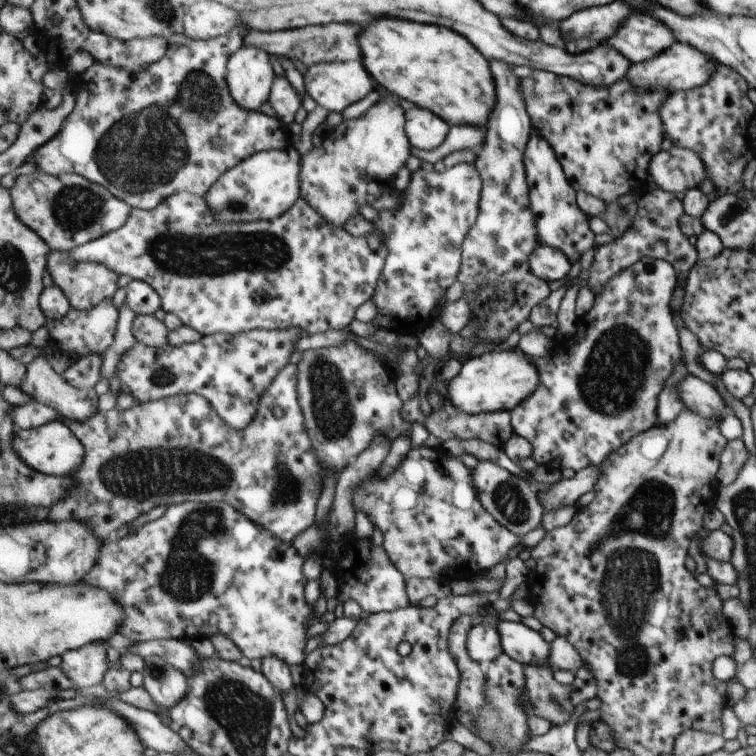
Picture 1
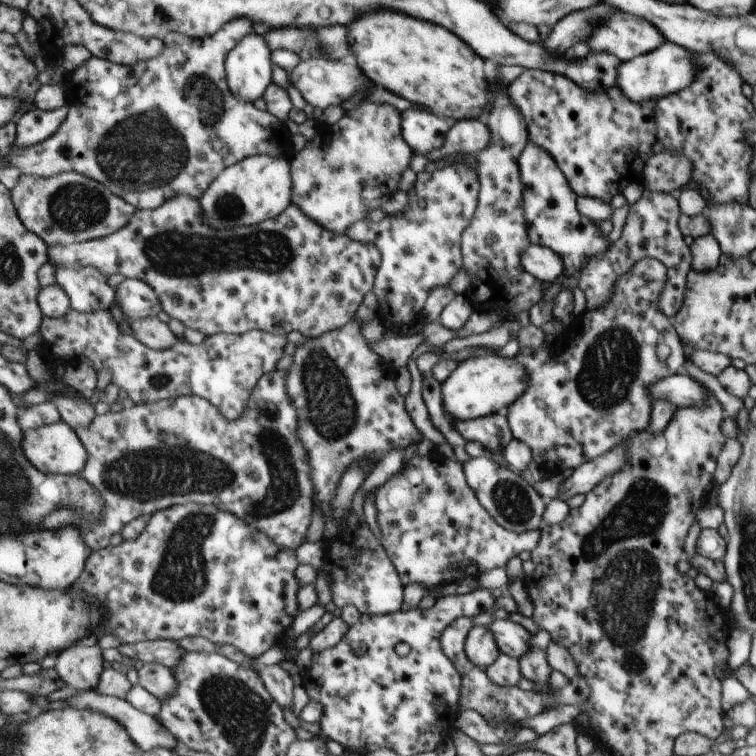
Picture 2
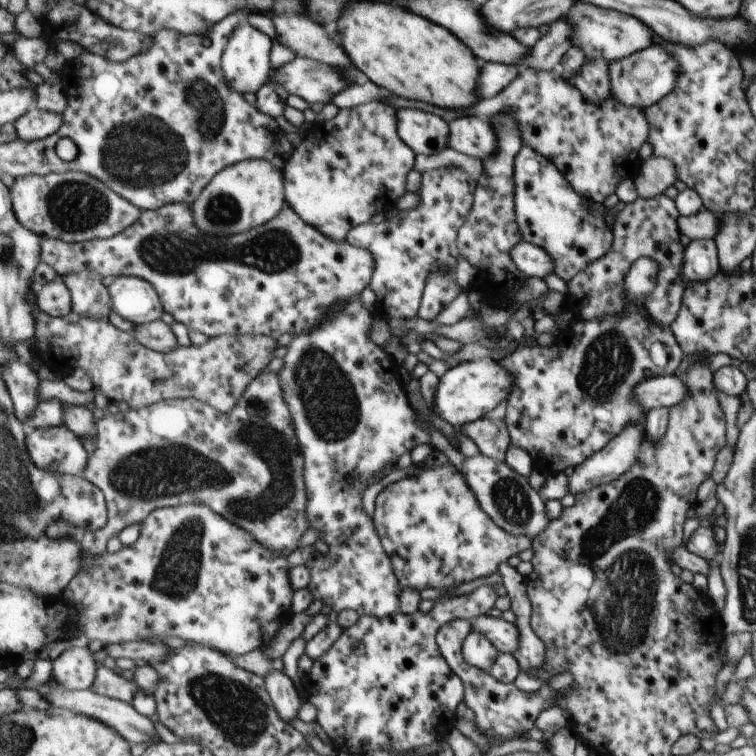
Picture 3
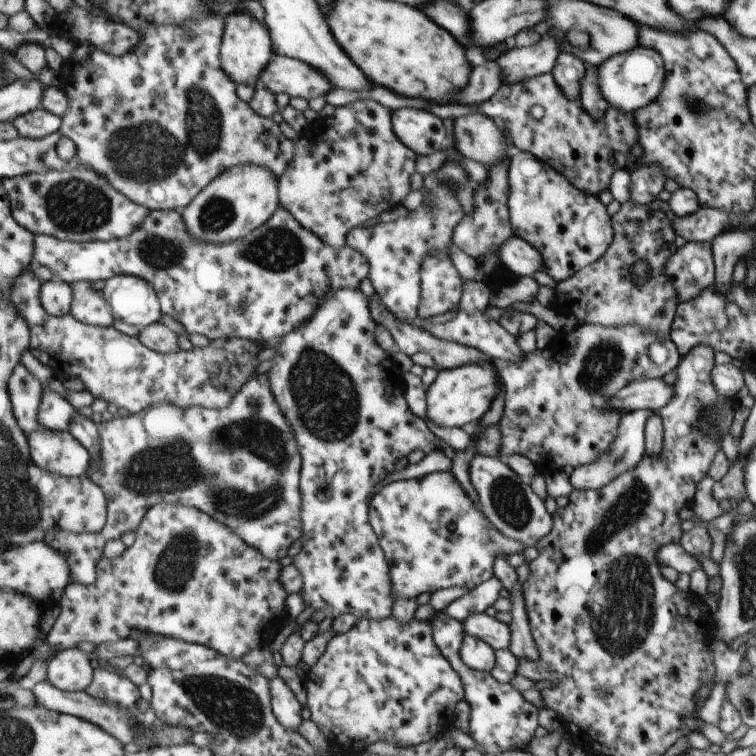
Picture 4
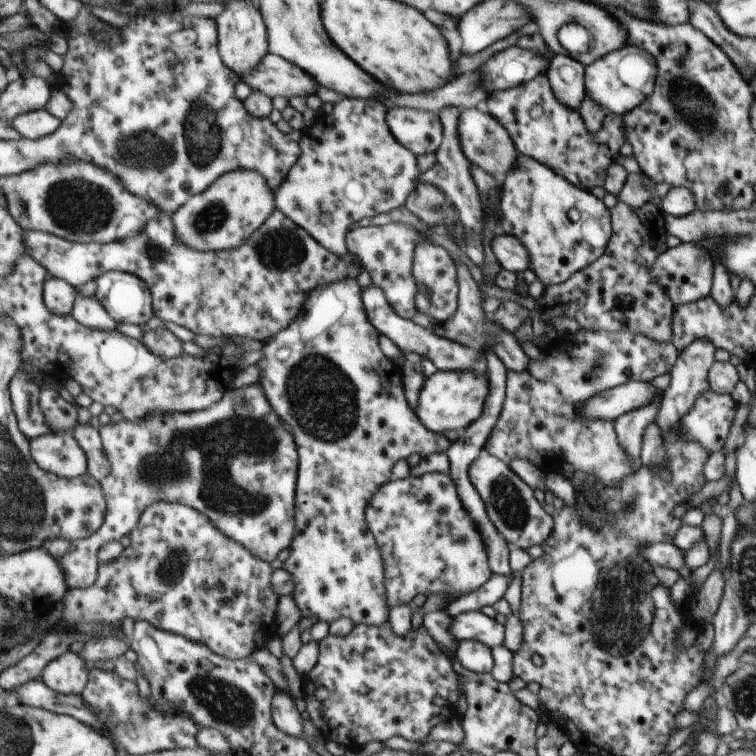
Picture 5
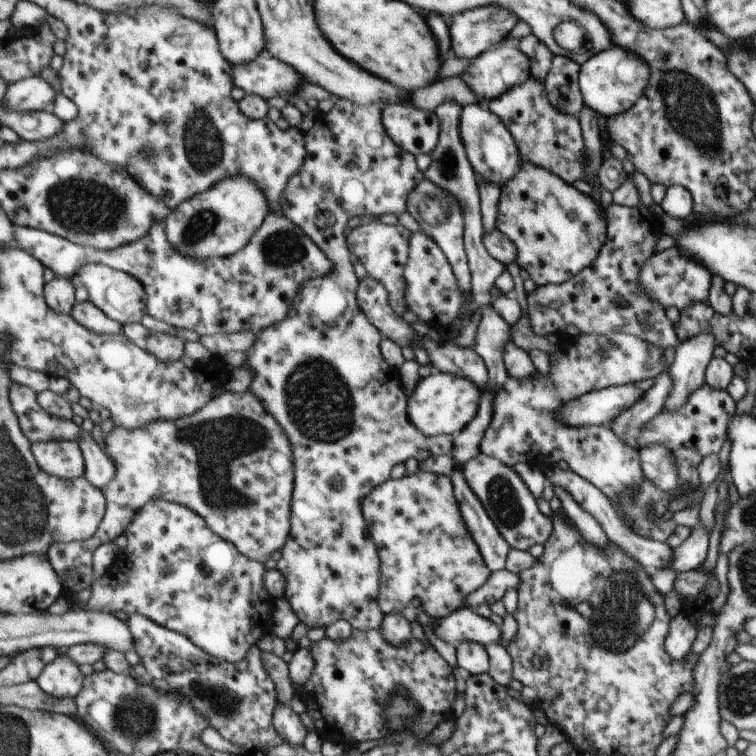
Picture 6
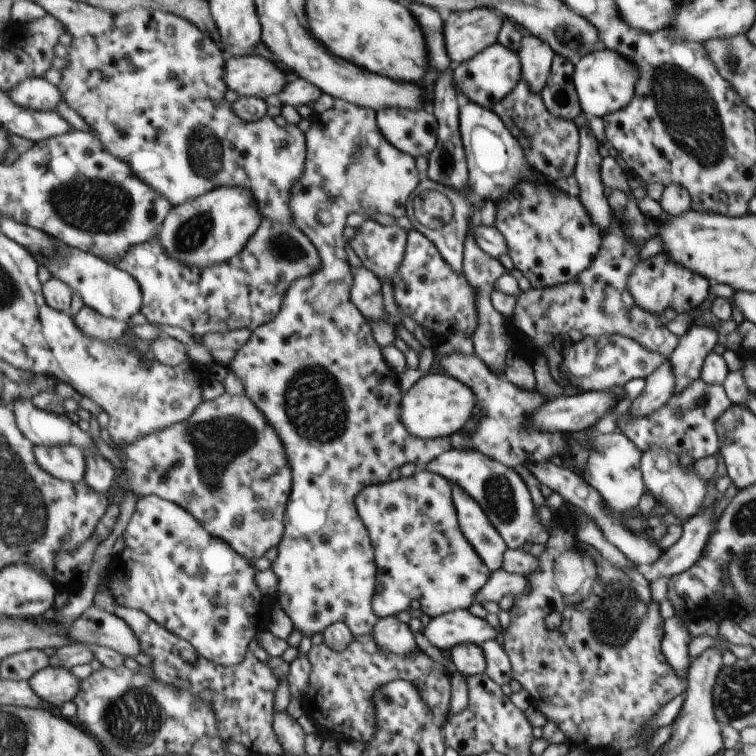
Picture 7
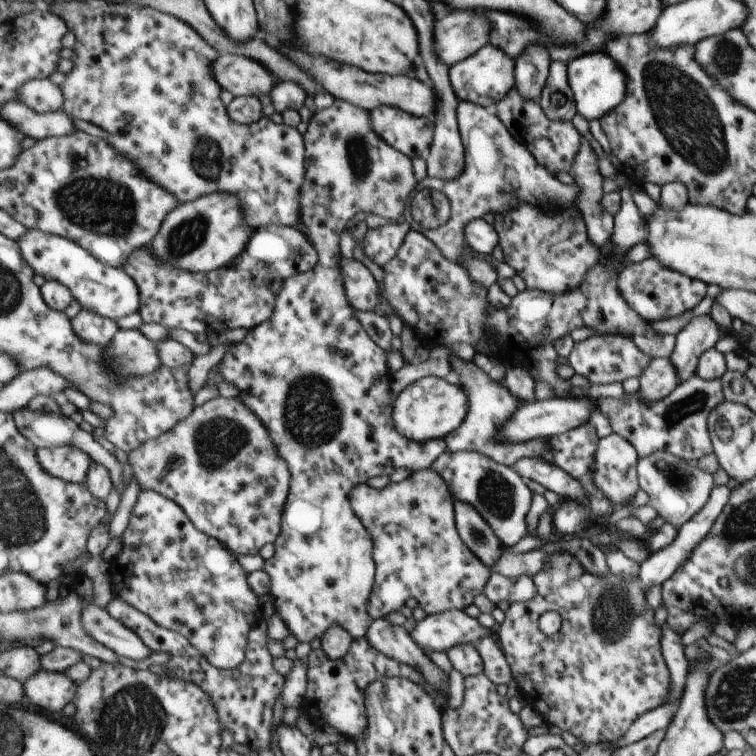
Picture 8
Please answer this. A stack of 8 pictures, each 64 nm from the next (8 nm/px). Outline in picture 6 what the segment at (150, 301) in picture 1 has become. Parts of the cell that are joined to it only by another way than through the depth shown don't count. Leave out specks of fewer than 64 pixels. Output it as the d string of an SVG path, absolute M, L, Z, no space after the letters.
M84 264L76 276L74 282L76 286L86 286L89 291L89 300L92 300L96 306L100 306L108 316L121 322L123 325L132 324L132 322L142 322L144 316L150 314L148 302L150 294L146 290L143 282L129 272L106 266L105 264Z

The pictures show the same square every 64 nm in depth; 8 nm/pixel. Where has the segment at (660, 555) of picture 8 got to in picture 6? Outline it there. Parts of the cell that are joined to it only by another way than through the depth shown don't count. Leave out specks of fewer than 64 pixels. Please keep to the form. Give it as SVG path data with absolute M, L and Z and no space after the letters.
M700 523L692 527L692 534L678 548L672 549L670 568L677 573L700 568L708 554L708 536L706 528Z

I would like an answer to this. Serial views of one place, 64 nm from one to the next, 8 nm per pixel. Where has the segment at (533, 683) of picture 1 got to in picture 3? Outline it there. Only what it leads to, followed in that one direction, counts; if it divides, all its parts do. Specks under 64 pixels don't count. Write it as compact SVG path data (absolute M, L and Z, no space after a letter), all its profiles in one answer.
M507 562L500 564L500 576L507 595L511 600L511 610L516 615L516 626L520 630L520 650L514 652L519 661L520 670L532 676L532 670L540 670L546 664L546 646L532 630L530 619L532 614L531 602L528 598L525 577L512 568Z

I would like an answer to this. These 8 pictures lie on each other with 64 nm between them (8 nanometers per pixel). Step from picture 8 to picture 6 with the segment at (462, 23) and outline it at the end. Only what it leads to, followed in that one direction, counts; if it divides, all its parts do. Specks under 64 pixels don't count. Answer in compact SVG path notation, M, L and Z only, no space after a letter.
M484 6L470 10L468 14L452 16L450 38L454 54L468 60L479 57L484 50L498 45L516 22L516 16L500 6Z

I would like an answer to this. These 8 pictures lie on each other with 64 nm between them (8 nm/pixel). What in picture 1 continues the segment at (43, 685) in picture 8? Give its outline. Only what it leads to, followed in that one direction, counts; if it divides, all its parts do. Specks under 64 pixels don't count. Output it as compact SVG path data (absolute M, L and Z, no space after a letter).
M97 642L68 652L64 656L63 672L78 687L92 688L104 684L108 671L114 665L108 658L108 648L105 642Z

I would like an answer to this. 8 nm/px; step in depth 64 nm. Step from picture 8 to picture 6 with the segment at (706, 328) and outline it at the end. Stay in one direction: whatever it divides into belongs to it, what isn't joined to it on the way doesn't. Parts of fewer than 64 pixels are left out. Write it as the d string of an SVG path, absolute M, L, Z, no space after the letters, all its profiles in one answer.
M698 334L675 347L675 359L668 370L672 388L664 410L672 412L688 402L688 396L706 384L708 364L714 358L716 339L712 334Z

